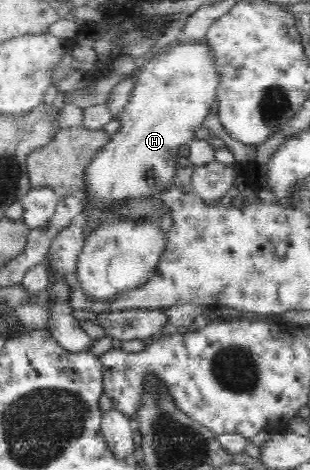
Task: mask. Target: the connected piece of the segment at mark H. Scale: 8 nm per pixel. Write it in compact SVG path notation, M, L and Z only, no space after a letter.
M200 39L162 52L142 66L130 101L120 113L120 131L112 135L106 147L86 167L86 204L82 207L86 220L84 233L95 221L102 221L104 210L130 198L158 198L173 183L180 146L193 140L206 115L213 112L216 106L219 79L215 70L216 57L211 57L214 57L212 48L205 39Z

